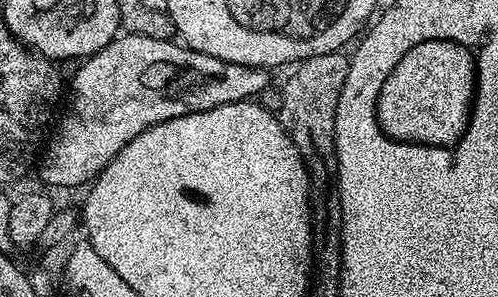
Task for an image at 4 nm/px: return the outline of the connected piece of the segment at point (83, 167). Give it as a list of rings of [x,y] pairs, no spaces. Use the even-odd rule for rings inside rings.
[[[130,33],[113,38],[110,44],[106,44],[106,48],[83,59],[77,66],[80,67],[72,78],[72,103],[69,104],[56,135],[54,130],[47,139],[38,162],[40,178],[45,182],[45,187],[87,187],[95,182],[106,164],[110,164],[110,160],[114,160],[114,156],[118,156],[118,152],[122,152],[130,140],[134,140],[134,136],[154,128],[154,124],[162,124],[166,120],[194,112],[206,112],[222,104],[247,102],[255,99],[262,88],[270,85],[269,71],[265,67],[230,64],[226,60],[218,60],[218,56],[206,56],[192,50],[176,40],[154,40],[150,36]]]

